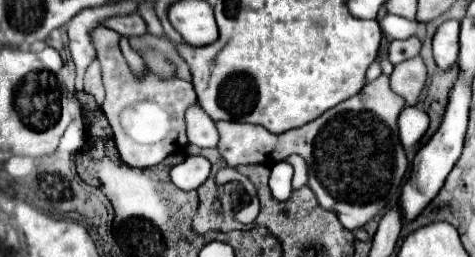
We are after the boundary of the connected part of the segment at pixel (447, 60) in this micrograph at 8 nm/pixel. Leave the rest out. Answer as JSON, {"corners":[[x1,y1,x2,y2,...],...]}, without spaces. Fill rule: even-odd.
{"corners":[[443,21,433,35,433,57,441,69,449,69,457,63,459,53,459,21]]}

